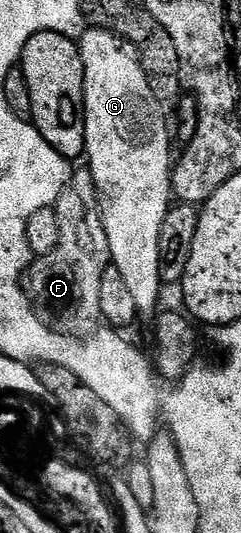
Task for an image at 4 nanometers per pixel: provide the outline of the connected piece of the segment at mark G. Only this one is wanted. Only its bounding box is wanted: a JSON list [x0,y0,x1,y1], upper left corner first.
[79,28,171,319]

